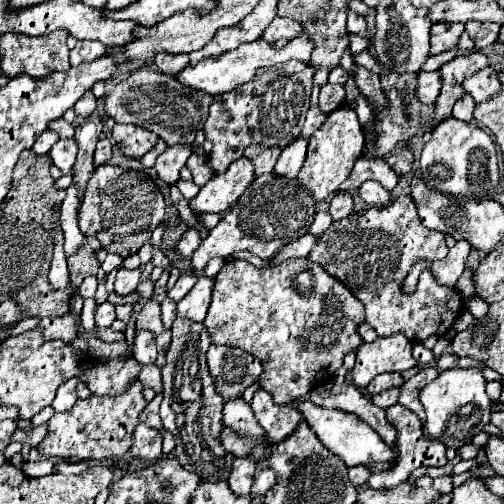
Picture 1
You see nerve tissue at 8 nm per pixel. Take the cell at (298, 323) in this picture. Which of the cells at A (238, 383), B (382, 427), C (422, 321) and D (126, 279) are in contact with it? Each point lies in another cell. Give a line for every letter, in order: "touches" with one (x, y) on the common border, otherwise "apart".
A: touches (244, 351)
B: touches (302, 396)
C: touches (342, 283)
D: apart

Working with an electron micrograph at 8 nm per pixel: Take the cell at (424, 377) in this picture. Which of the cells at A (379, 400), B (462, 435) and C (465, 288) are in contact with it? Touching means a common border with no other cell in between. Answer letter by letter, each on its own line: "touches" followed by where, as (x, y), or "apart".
A: touches (399, 394)
B: touches (420, 400)
C: apart

